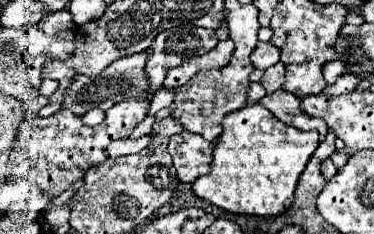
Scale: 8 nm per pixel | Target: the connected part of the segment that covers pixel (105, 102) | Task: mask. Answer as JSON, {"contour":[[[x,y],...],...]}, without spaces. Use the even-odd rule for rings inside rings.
{"contour":[[[147,51],[131,55],[131,57],[123,57],[123,59],[115,61],[113,65],[109,65],[95,79],[77,75],[73,79],[73,83],[71,83],[71,87],[65,91],[63,109],[69,109],[69,111],[73,111],[77,115],[83,115],[93,107],[99,107],[99,109],[107,111],[109,107],[113,107],[113,105],[117,105],[117,103],[121,103],[125,99],[131,99],[131,97],[137,97],[137,95],[145,97],[145,93],[149,93],[149,81],[145,79],[145,61],[147,61],[147,57],[149,57]]]}

